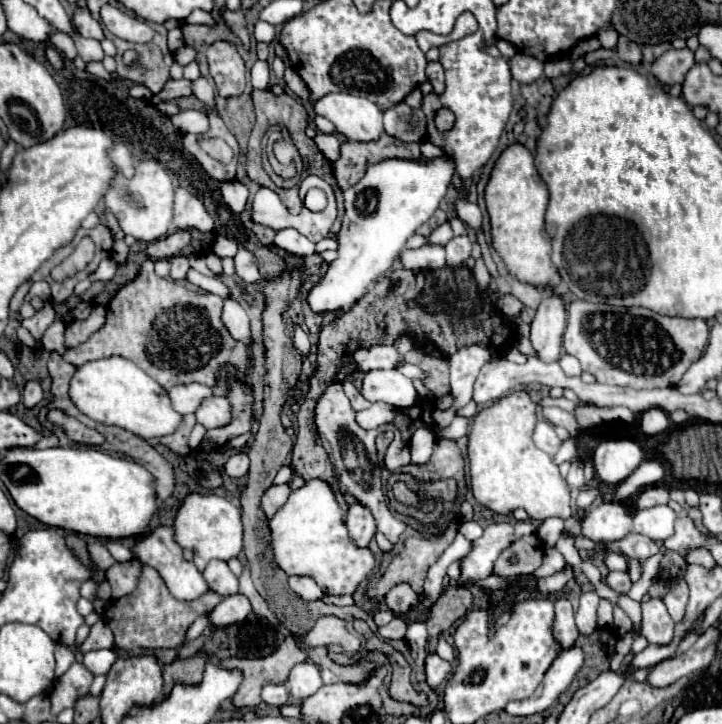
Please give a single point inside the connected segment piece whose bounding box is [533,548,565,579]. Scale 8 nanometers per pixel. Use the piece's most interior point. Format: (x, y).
(553, 561)

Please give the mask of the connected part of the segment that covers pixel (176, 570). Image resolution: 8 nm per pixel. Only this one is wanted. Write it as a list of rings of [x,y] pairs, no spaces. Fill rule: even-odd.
[[[157,527],[153,533],[149,533],[143,539],[139,539],[133,551],[135,551],[135,557],[139,561],[143,561],[145,565],[149,565],[149,567],[159,571],[159,575],[165,579],[165,583],[167,583],[167,587],[169,587],[169,591],[171,591],[171,595],[175,599],[179,599],[179,601],[193,601],[193,599],[205,595],[207,591],[211,591],[207,581],[203,579],[203,573],[193,563],[183,559],[183,549],[175,541],[173,527]]]

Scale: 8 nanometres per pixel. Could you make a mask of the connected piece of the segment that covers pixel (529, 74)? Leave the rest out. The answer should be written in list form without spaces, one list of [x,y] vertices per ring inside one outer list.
[[[523,53],[511,57],[509,65],[511,65],[511,77],[523,85],[529,85],[543,75],[543,61],[535,57],[527,57]]]

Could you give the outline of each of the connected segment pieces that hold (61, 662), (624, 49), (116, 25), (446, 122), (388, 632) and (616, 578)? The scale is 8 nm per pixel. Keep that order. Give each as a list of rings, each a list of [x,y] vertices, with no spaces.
[[[57,645],[55,647],[55,661],[57,661],[57,667],[55,667],[55,677],[61,677],[69,667],[71,663],[75,661],[75,655],[73,651],[67,647],[67,645]]]
[[[619,37],[619,47],[617,47],[617,55],[621,61],[627,61],[631,65],[639,65],[643,61],[643,55],[641,55],[641,49],[627,41],[627,37]]]
[[[103,5],[100,16],[105,28],[125,41],[149,43],[153,39],[153,29],[147,21],[137,19],[135,15],[129,15],[117,7]]]
[[[439,109],[435,121],[437,121],[437,127],[439,127],[441,131],[447,131],[447,129],[451,129],[451,125],[453,125],[453,113],[451,113],[449,109]]]
[[[393,617],[391,623],[379,627],[379,635],[383,639],[403,639],[405,637],[405,629],[407,629],[407,623],[401,617]]]
[[[609,571],[609,575],[605,577],[605,583],[619,593],[627,593],[631,589],[631,579],[627,573],[619,573],[619,571]]]

